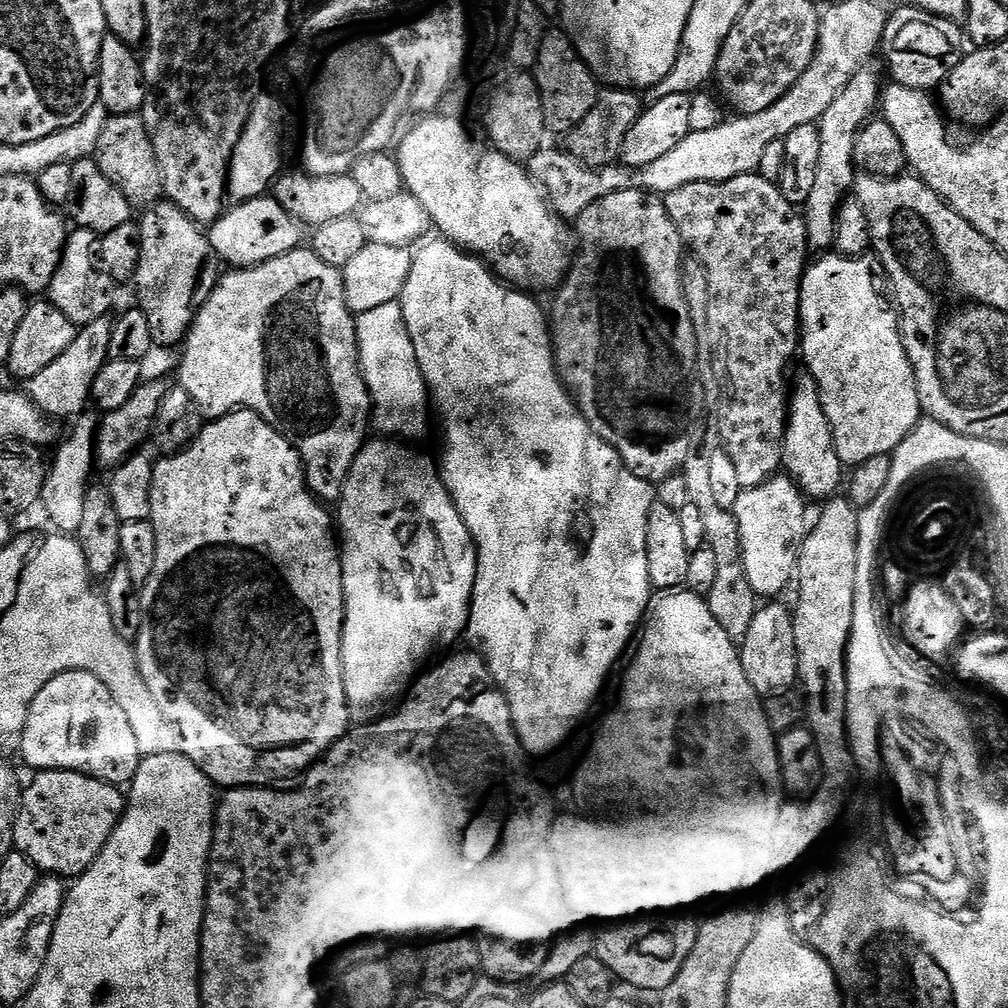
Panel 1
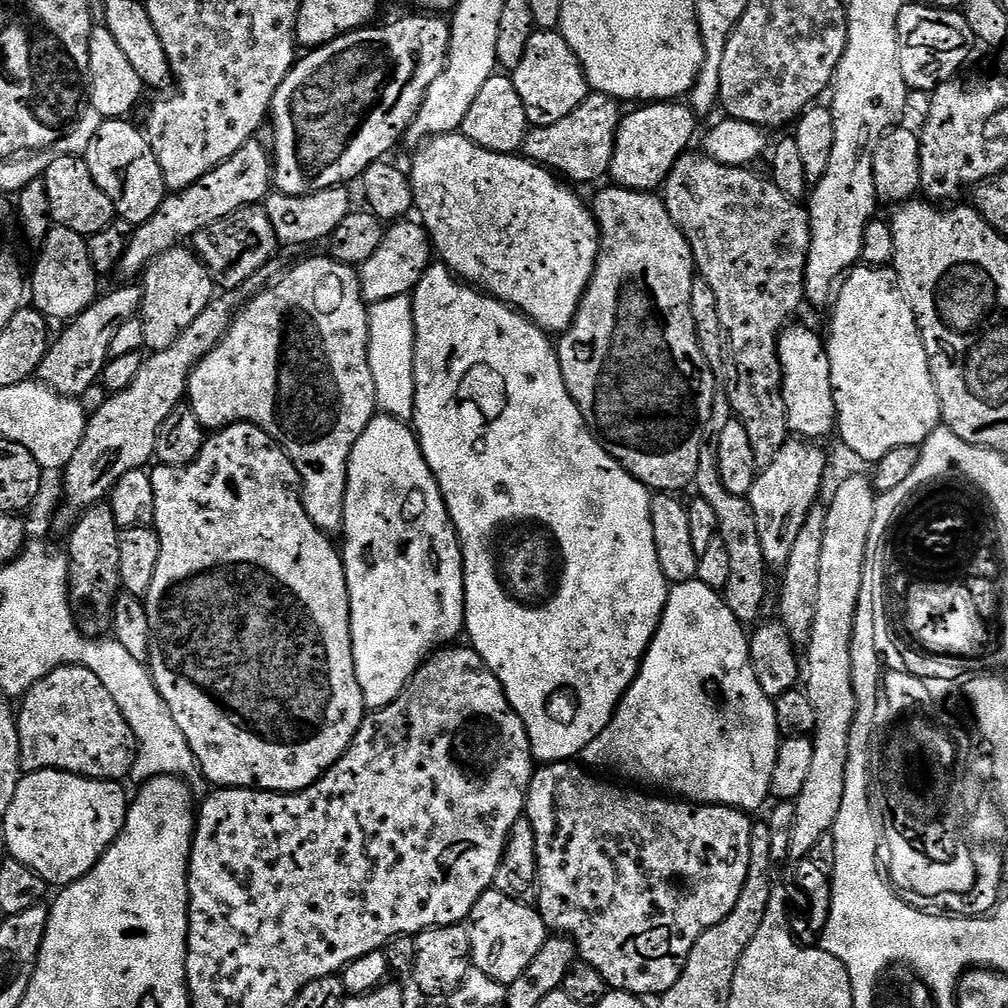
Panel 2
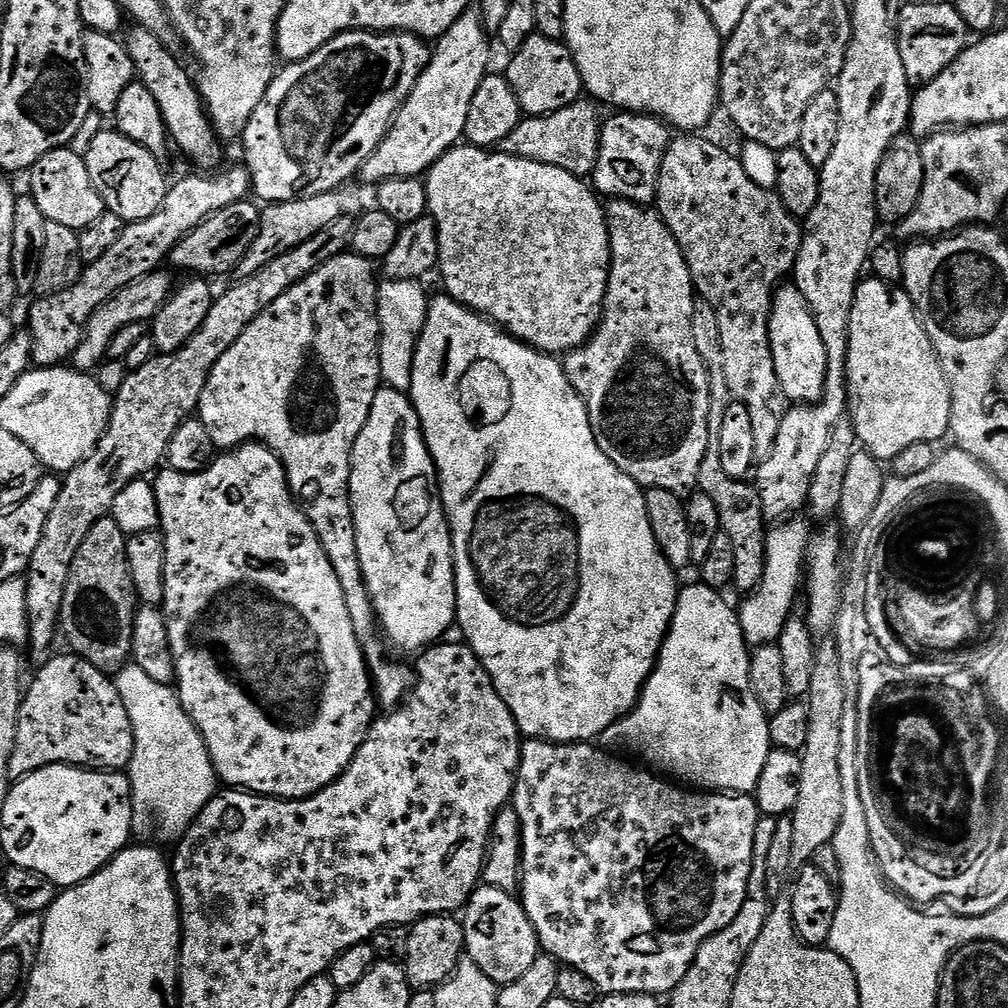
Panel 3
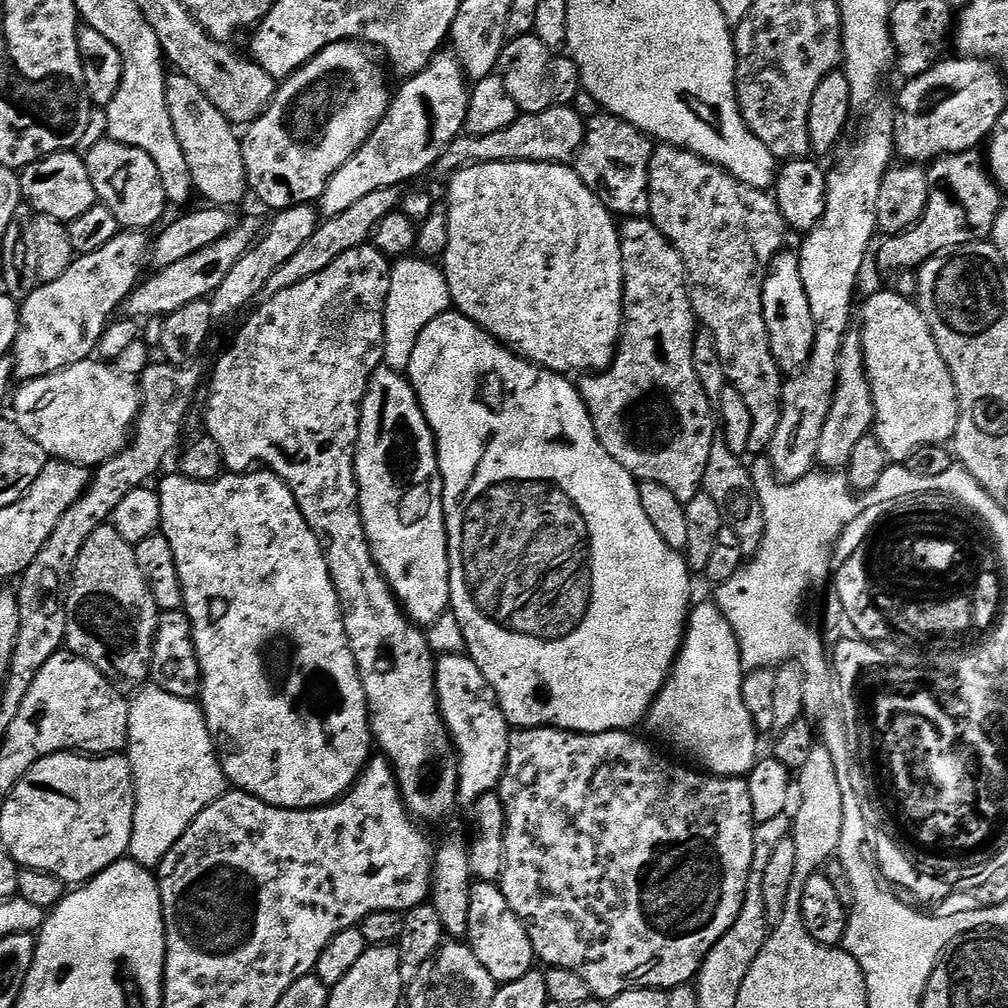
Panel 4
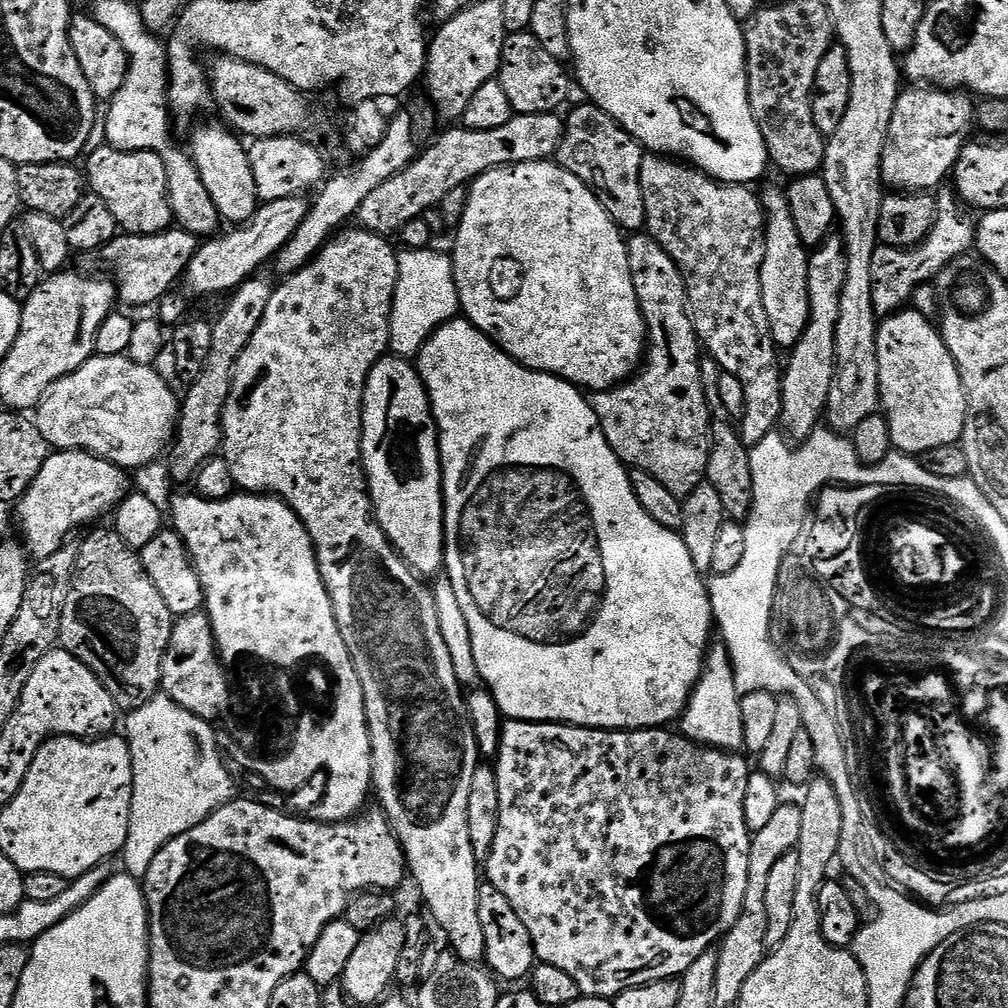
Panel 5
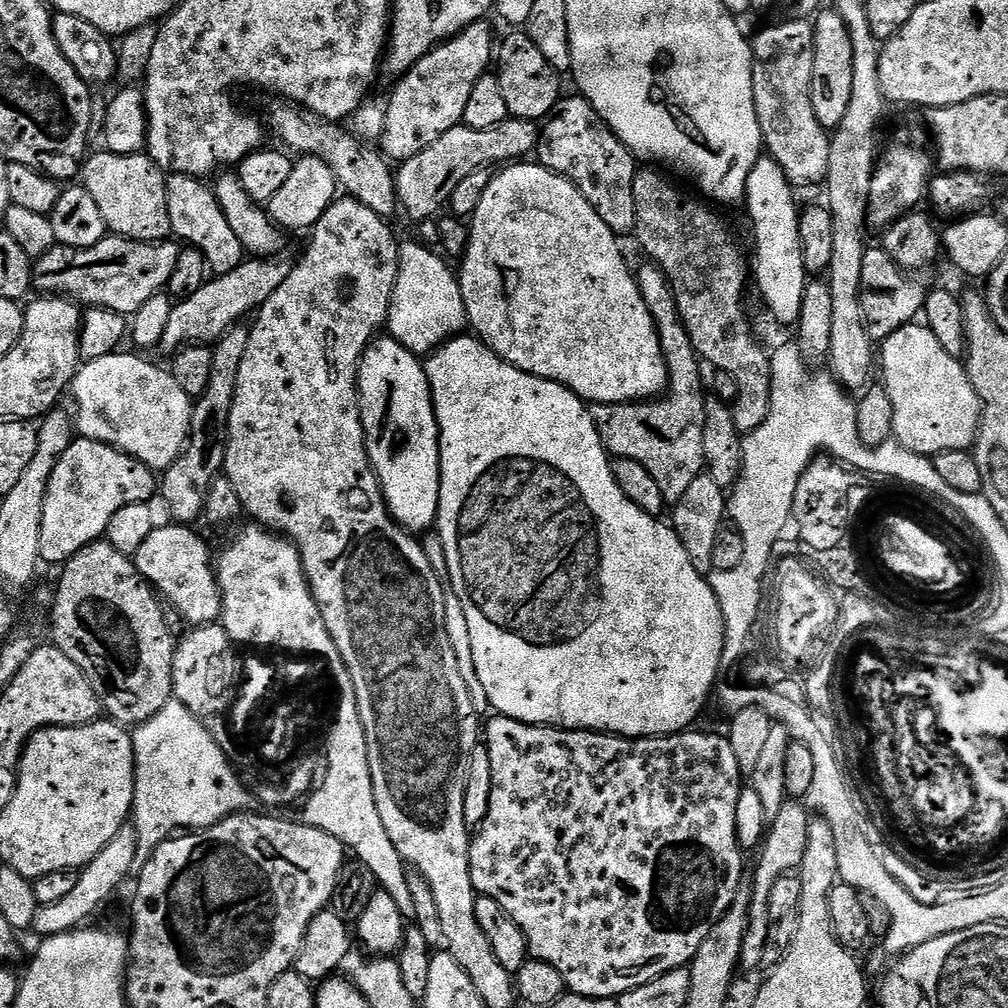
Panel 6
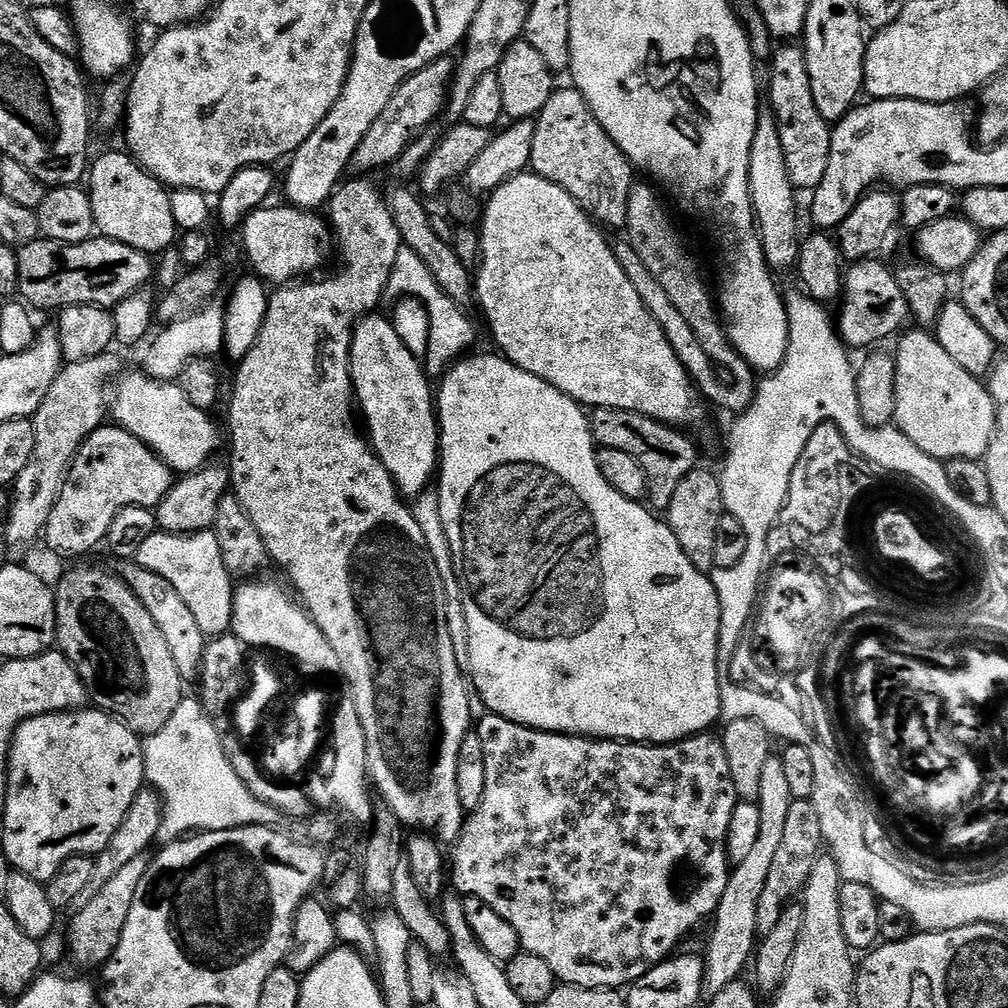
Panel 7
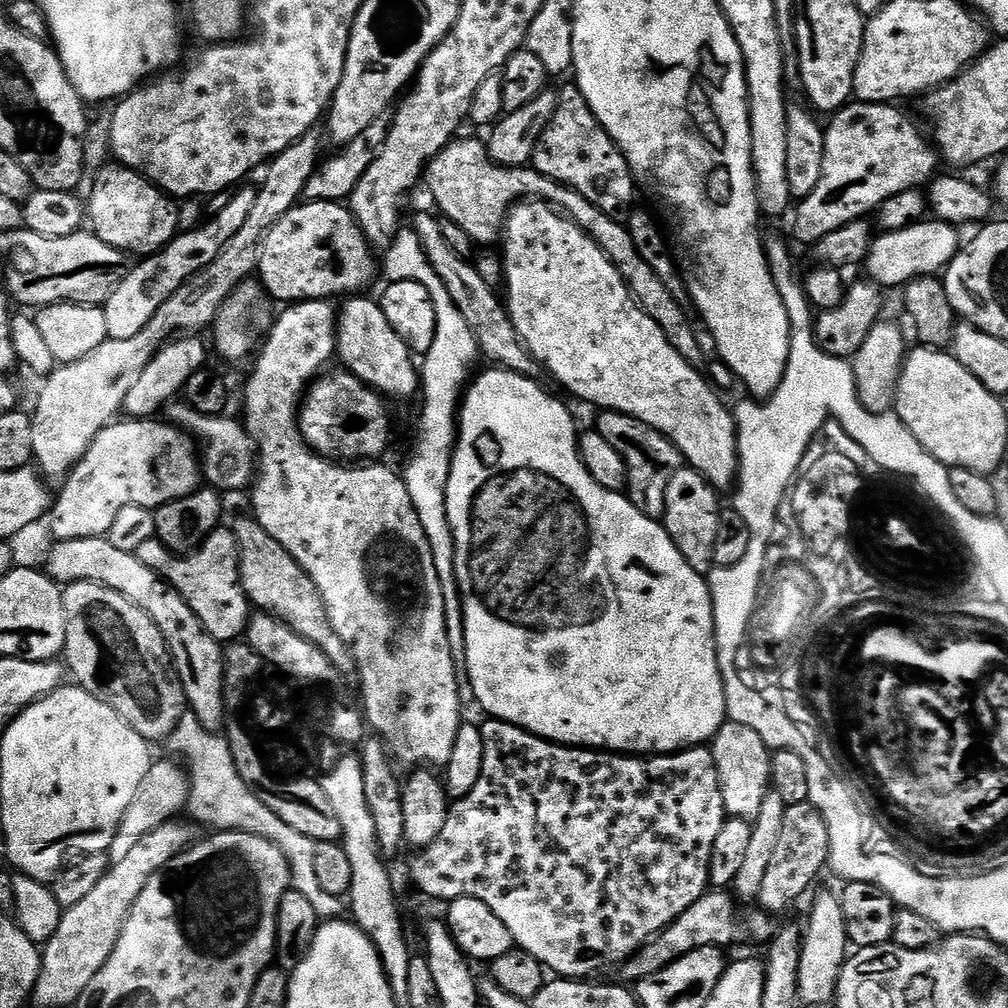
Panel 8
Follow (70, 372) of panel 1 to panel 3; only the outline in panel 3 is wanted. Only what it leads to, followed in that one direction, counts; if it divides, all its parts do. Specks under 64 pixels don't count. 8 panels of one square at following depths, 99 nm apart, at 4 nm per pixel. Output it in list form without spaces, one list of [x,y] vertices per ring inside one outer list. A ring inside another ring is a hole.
[[[157,270],[150,274],[142,274],[142,278],[122,286],[105,304],[98,306],[98,310],[88,320],[78,350],[72,355],[71,363],[79,371],[91,373],[100,368],[110,350],[110,342],[114,342],[114,334],[118,334],[118,330],[126,330],[126,326],[131,324],[147,325],[158,314],[158,310],[162,310],[162,306],[174,291],[171,276],[173,273],[164,271]]]

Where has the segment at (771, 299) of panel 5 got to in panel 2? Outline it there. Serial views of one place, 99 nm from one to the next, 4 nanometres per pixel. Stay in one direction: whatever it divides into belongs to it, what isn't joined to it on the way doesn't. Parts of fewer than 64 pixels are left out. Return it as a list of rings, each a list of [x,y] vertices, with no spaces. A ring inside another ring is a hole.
[[[793,323],[779,335],[778,353],[781,362],[781,394],[788,410],[788,427],[797,437],[819,441],[837,431],[836,403],[830,382],[830,358],[825,341],[812,328]]]

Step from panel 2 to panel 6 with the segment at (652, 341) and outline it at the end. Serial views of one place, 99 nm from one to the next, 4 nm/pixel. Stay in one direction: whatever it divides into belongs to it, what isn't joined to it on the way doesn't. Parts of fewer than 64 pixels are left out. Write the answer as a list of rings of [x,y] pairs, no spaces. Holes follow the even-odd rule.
[[[644,262],[640,269],[635,269],[634,275],[642,298],[656,320],[658,338],[669,373],[674,374],[674,383],[659,398],[626,404],[592,404],[590,411],[604,449],[613,457],[646,466],[654,482],[658,482],[662,489],[665,505],[675,506],[694,478],[705,471],[702,430],[706,422],[706,396],[700,393],[704,388],[700,381],[702,361],[690,342],[690,334],[686,334],[686,326],[678,314],[678,302],[666,274],[658,265]]]

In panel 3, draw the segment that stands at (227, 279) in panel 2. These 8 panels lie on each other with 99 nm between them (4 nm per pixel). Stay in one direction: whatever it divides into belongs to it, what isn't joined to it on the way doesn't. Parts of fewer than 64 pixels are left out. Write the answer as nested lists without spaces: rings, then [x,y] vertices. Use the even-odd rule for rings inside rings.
[[[251,199],[240,200],[234,206],[226,206],[226,210],[218,210],[206,218],[206,222],[194,226],[194,230],[190,230],[190,234],[183,236],[178,246],[174,246],[171,267],[188,272],[184,274],[199,274],[204,278],[235,273],[238,262],[246,258],[246,250],[250,250],[250,246],[254,246],[254,238],[258,238],[261,209],[255,206]]]

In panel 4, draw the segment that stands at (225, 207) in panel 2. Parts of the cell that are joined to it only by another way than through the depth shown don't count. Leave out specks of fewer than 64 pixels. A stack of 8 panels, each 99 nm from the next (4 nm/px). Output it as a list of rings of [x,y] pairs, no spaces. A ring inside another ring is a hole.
[[[122,230],[117,236],[110,238],[110,242],[102,246],[102,250],[94,250],[94,254],[85,256],[77,255],[60,278],[39,284],[19,305],[20,325],[10,353],[16,363],[15,379],[20,382],[37,380],[89,359],[97,351],[102,334],[117,315],[116,307],[119,304],[121,307],[127,301],[133,288],[145,275],[144,264],[146,268],[149,260],[149,233],[144,230]]]

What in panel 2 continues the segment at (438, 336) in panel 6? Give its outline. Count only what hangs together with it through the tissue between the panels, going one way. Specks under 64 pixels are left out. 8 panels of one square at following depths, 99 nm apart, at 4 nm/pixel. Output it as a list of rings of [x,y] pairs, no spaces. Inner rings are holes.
[[[411,295],[386,298],[368,310],[368,357],[370,374],[376,383],[376,406],[387,416],[412,418],[416,415],[414,378],[414,314]]]

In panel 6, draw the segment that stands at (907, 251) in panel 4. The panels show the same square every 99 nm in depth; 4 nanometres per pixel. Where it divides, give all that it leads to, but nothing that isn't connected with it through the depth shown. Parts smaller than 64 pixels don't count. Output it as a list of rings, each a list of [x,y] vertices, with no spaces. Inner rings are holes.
[[[869,247],[862,258],[862,286],[864,291],[860,293],[862,302],[862,314],[864,322],[868,325],[868,333],[874,342],[883,342],[887,336],[902,330],[907,324],[913,323],[923,313],[926,297],[926,288],[919,284],[919,279],[910,278],[909,273],[899,268],[890,258],[890,254],[883,247]]]

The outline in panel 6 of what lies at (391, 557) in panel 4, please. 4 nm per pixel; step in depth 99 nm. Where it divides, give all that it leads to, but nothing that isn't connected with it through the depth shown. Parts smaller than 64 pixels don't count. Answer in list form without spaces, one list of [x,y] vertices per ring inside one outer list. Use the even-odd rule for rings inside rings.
[[[387,334],[373,340],[367,350],[364,351],[364,356],[360,359],[358,369],[358,407],[360,409],[360,420],[364,424],[364,445],[368,451],[368,463],[376,472],[389,514],[396,519],[401,528],[406,528],[413,534],[427,533],[435,525],[436,511],[440,509],[440,427],[436,421],[436,411],[432,405],[432,388],[429,386],[428,379],[424,373],[421,357]]]

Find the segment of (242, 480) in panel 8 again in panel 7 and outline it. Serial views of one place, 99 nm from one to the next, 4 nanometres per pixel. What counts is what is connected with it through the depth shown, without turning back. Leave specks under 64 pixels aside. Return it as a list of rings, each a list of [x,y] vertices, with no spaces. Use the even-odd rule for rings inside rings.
[[[125,371],[115,381],[116,397],[110,400],[110,416],[119,427],[142,441],[163,464],[176,474],[199,472],[213,459],[220,444],[220,432],[209,413],[190,406],[179,383],[151,380],[143,371]]]

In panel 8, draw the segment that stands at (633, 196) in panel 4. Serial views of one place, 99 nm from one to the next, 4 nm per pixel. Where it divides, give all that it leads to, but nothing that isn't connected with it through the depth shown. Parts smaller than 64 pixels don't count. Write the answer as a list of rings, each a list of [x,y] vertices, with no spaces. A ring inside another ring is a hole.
[[[575,86],[559,89],[554,118],[550,118],[546,130],[542,130],[530,164],[546,174],[546,178],[554,178],[559,184],[578,190],[582,198],[590,198],[598,210],[620,214],[616,212],[633,207],[632,195],[638,191],[638,185],[628,169],[626,158]]]

